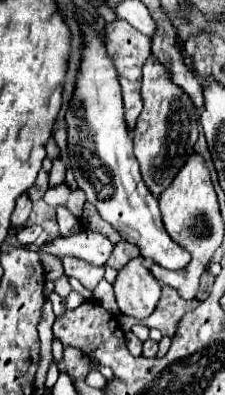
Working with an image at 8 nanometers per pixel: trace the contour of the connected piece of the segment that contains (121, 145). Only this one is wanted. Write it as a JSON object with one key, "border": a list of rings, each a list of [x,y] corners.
{"border":[[[90,28],[86,32],[86,50],[82,54],[82,68],[76,80],[76,92],[66,112],[68,122],[68,158],[70,168],[78,186],[84,190],[86,200],[96,206],[100,216],[110,222],[124,240],[140,246],[140,252],[154,260],[156,264],[178,270],[188,264],[190,256],[184,248],[180,248],[162,226],[158,200],[148,192],[140,170],[138,160],[132,152],[132,138],[128,134],[124,122],[122,94],[116,78],[116,70],[108,52],[98,38],[98,34]]]}

